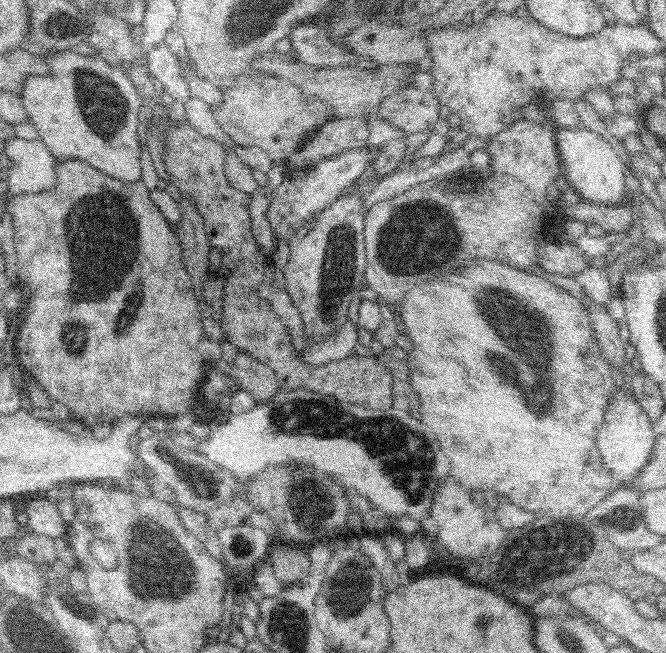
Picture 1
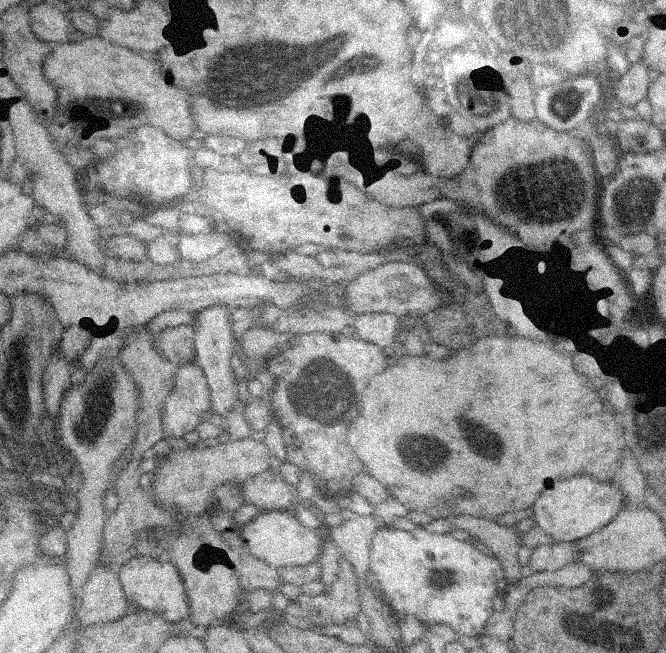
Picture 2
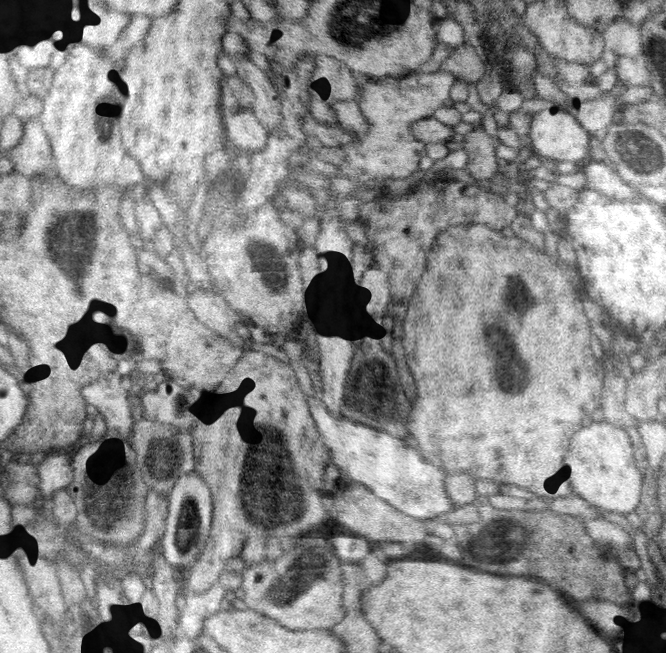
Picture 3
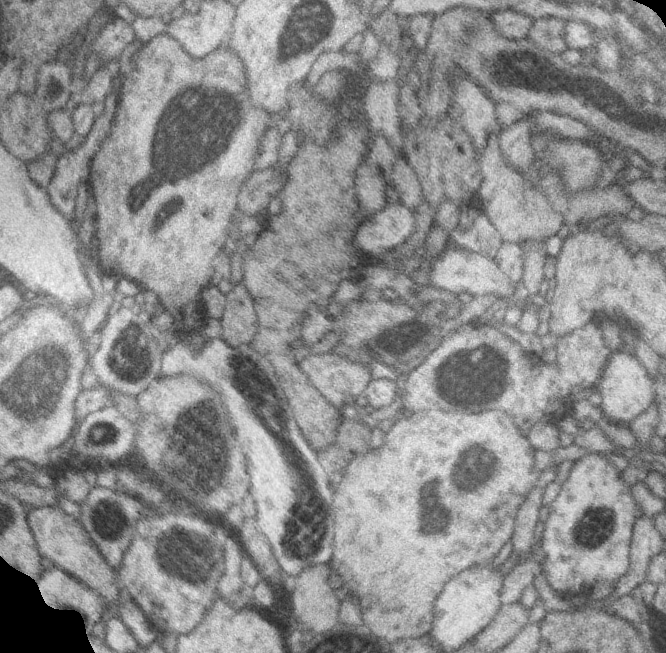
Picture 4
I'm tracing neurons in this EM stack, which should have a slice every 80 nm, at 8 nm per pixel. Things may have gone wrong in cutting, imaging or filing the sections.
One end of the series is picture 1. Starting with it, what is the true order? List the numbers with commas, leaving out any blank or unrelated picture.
1, 4, 2, 3

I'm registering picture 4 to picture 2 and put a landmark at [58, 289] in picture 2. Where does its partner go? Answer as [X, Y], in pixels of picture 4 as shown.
[467, 69]

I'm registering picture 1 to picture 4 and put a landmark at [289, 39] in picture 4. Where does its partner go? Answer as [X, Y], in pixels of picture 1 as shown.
[97, 126]

